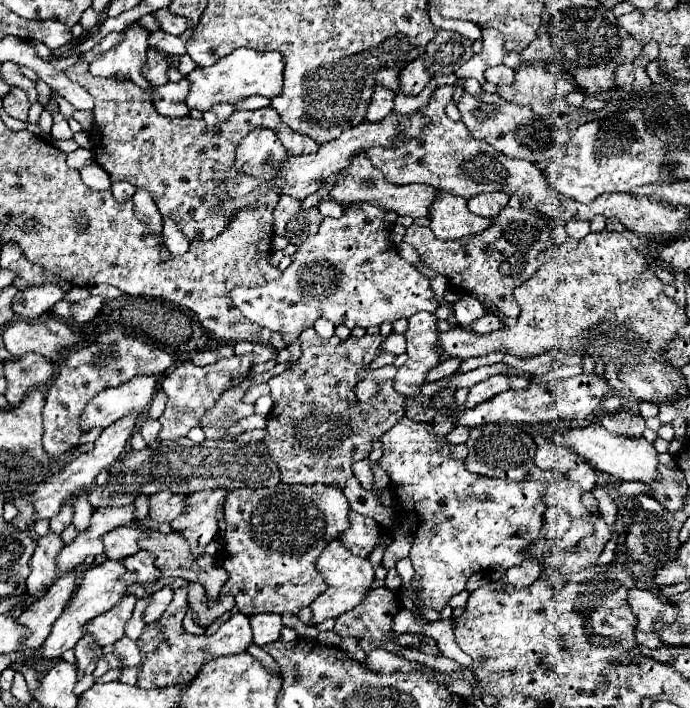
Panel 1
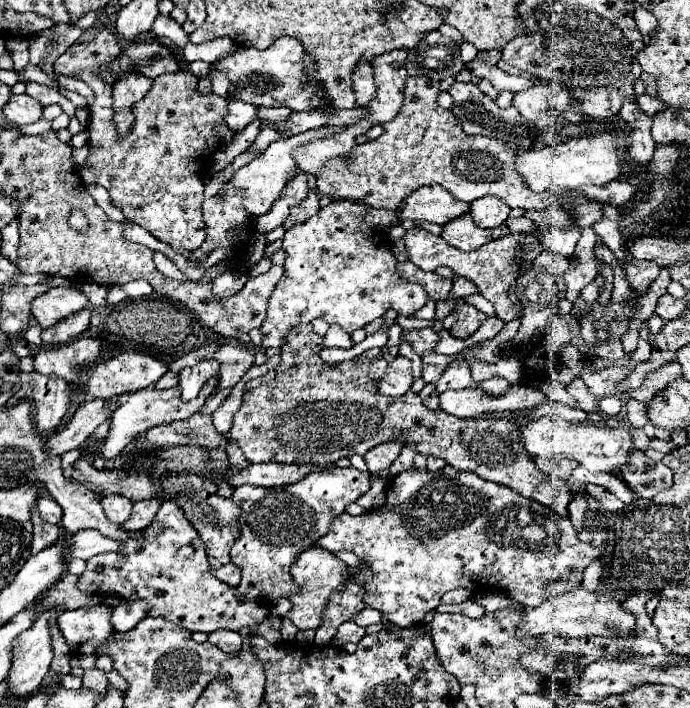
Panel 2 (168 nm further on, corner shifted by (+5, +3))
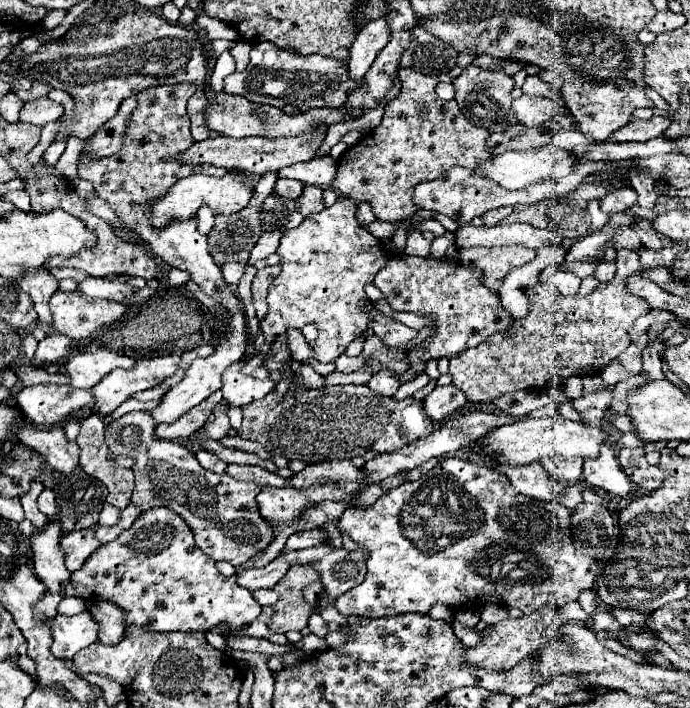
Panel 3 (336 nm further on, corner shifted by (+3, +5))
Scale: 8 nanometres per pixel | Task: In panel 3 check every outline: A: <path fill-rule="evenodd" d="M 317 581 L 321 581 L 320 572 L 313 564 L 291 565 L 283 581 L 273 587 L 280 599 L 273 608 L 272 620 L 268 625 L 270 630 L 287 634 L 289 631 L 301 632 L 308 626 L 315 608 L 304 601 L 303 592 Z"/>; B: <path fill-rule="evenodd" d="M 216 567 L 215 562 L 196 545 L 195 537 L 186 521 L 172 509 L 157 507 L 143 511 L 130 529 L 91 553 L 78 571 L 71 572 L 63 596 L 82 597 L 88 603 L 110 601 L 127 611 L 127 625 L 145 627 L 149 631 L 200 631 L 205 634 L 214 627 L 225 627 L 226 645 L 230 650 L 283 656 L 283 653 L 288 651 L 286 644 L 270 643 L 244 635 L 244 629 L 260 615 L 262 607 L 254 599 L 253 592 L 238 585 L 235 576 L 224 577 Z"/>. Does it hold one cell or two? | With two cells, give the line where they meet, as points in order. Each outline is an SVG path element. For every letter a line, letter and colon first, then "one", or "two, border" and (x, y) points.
A: one
B: one

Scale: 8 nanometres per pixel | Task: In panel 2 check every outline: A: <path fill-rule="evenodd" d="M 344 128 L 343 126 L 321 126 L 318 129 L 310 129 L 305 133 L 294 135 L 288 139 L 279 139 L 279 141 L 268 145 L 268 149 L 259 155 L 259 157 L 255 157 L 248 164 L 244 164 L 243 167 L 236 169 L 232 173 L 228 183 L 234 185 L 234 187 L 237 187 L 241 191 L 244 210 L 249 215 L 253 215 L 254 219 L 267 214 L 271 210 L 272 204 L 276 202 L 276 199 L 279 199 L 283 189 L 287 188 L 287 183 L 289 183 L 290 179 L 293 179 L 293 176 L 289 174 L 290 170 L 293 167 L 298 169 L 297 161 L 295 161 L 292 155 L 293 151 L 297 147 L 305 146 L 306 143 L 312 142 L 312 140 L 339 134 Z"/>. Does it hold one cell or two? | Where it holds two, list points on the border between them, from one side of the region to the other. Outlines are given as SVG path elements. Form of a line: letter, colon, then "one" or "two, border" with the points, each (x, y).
A: one

